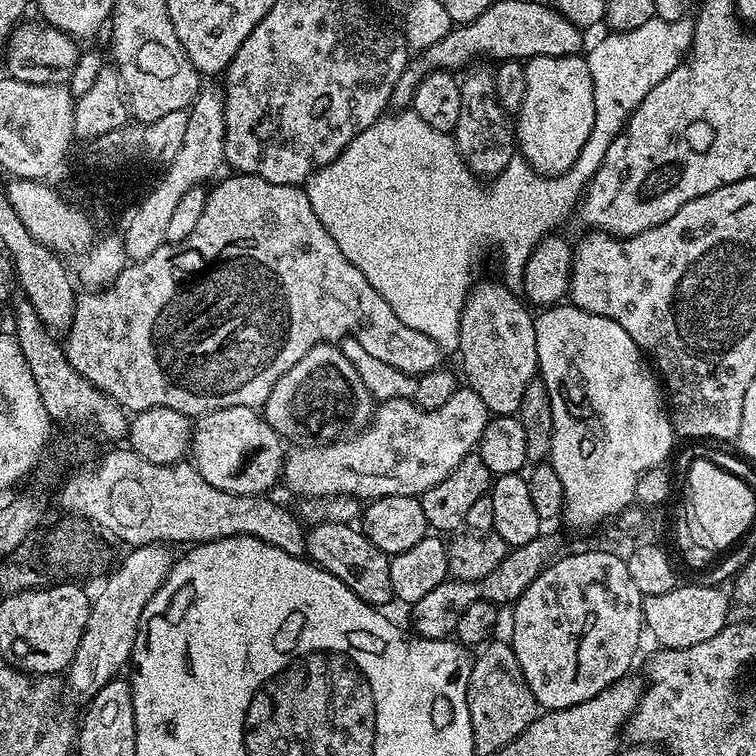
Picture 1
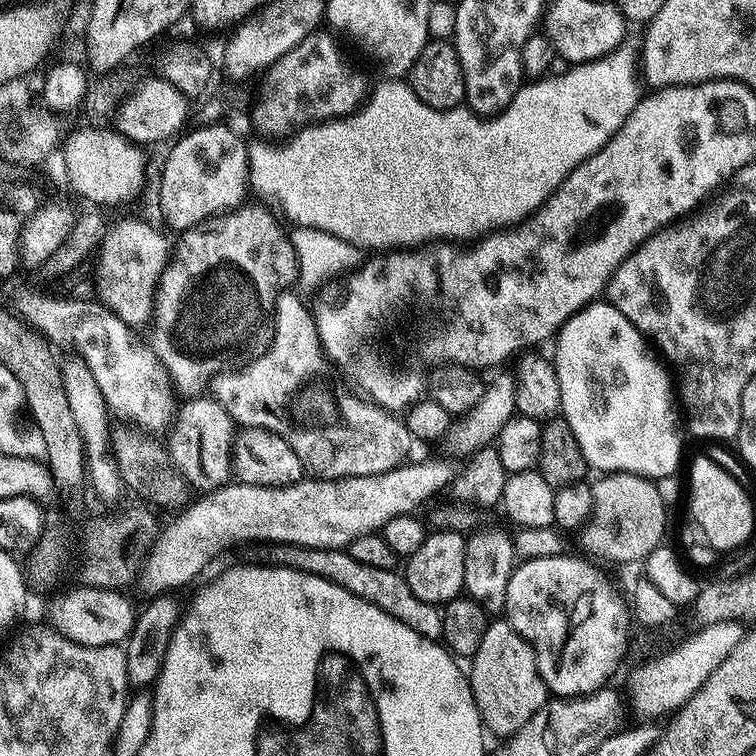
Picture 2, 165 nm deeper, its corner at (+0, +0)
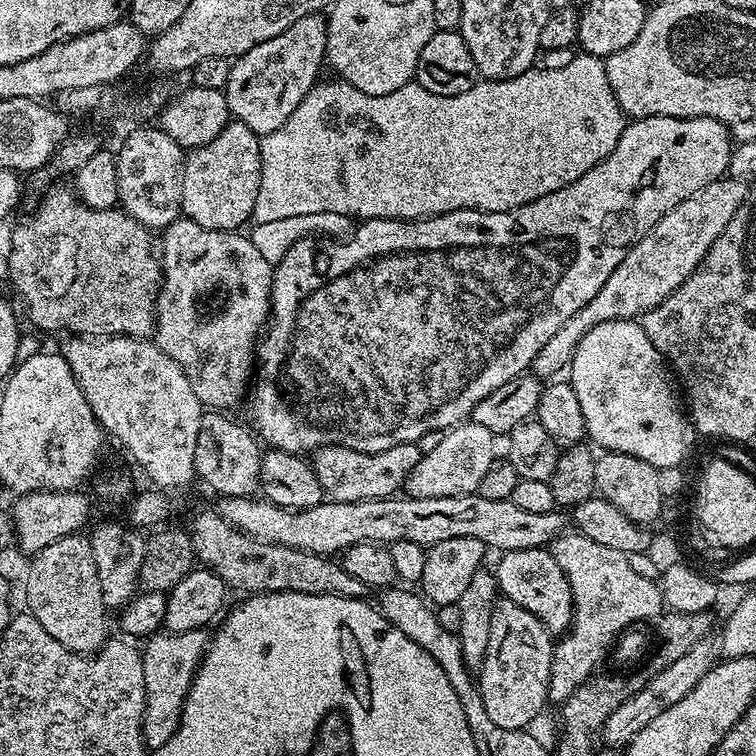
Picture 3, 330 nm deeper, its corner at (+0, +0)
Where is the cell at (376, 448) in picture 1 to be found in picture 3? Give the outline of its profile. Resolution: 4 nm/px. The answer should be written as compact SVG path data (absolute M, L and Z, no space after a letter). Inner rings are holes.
M721 178L694 190L686 202L678 202L670 214L662 214L655 226L636 243L618 262L618 270L606 278L606 286L574 314L546 341L546 346L538 350L532 360L531 375L537 378L556 378L560 371L567 369L572 362L572 354L578 342L598 322L611 320L636 320L641 314L649 312L661 304L678 286L690 278L690 274L700 265L702 258L714 246L718 234L726 230L730 218L734 218L736 207L748 196L749 185L743 180Z

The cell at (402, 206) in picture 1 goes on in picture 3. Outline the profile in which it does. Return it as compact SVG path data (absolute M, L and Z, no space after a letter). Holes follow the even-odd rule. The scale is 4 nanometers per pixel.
M576 54L572 62L559 70L533 66L509 80L481 79L473 88L466 90L466 94L457 96L430 94L430 90L415 82L394 90L394 94L367 96L362 94L362 90L347 84L343 78L331 79L325 79L309 90L306 98L302 98L298 110L294 110L294 114L290 114L290 118L286 118L286 122L278 126L278 130L260 137L262 182L258 186L258 202L254 202L252 211L252 220L255 223L273 222L302 214L319 214L323 211L366 221L425 220L428 216L441 216L443 212L463 208L471 208L473 212L514 210L526 202L534 202L534 198L542 198L542 194L554 194L562 190L562 186L578 182L578 178L582 178L586 170L598 166L598 162L602 162L602 158L606 158L606 154L610 154L610 150L618 146L622 127L622 113L608 85L604 60L587 54Z

